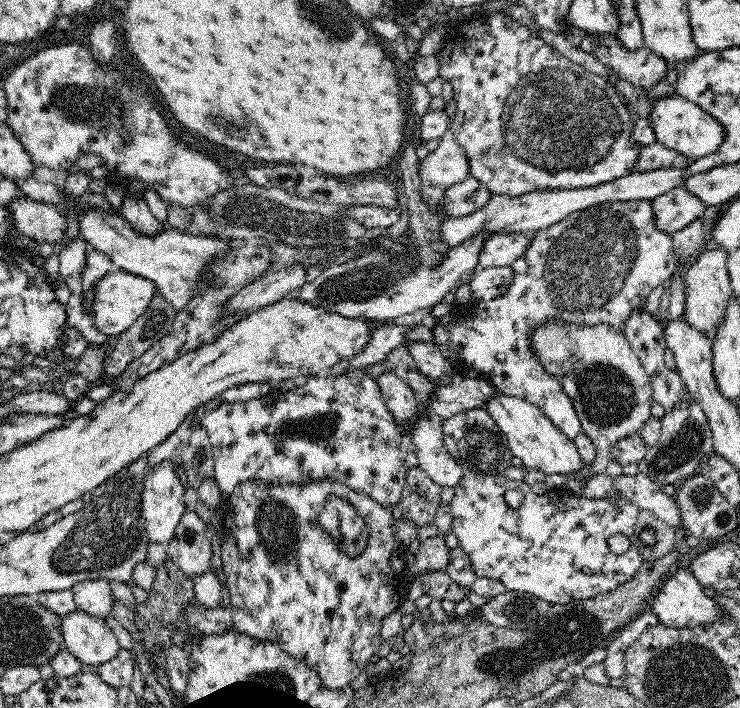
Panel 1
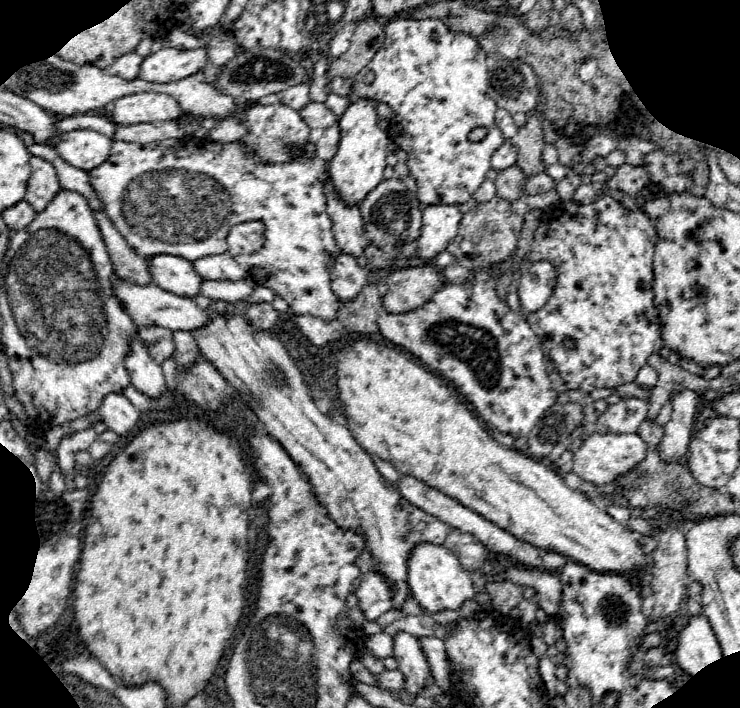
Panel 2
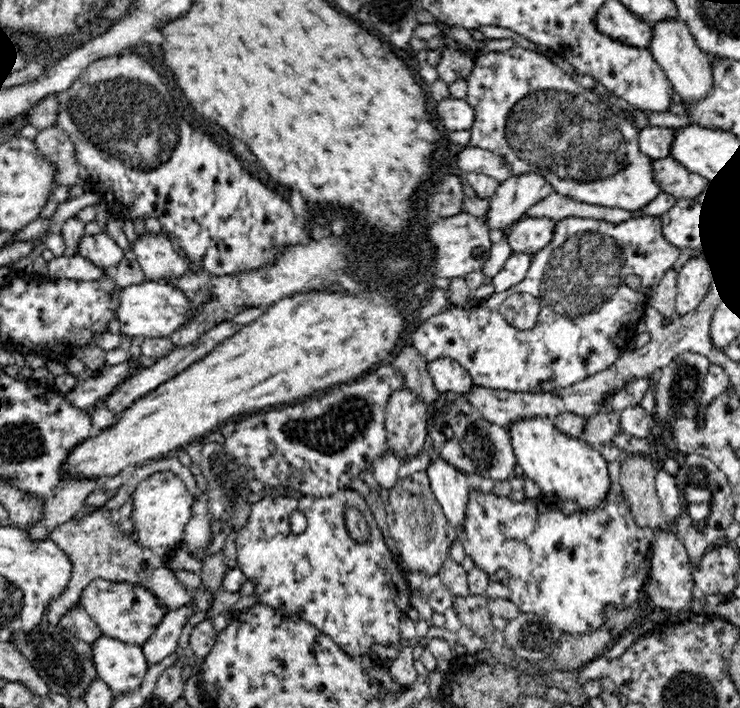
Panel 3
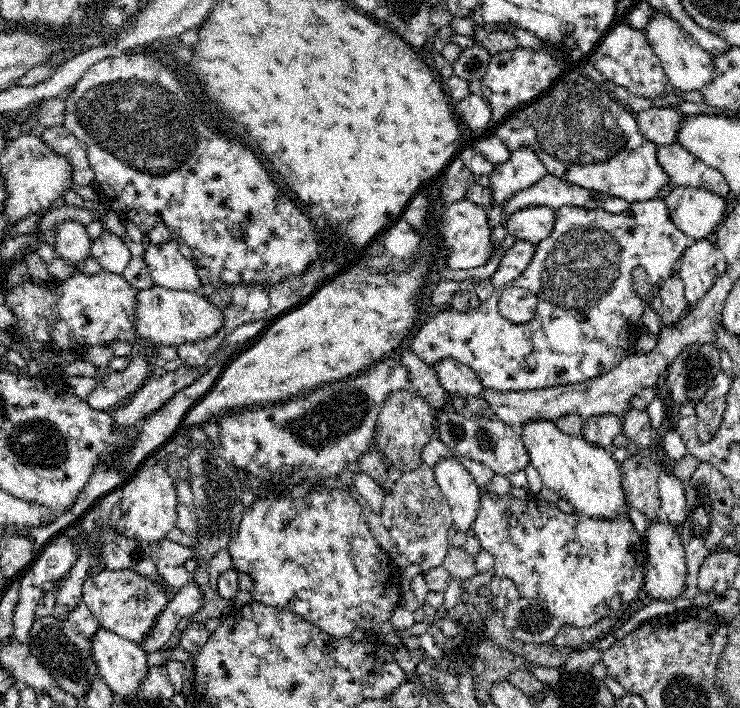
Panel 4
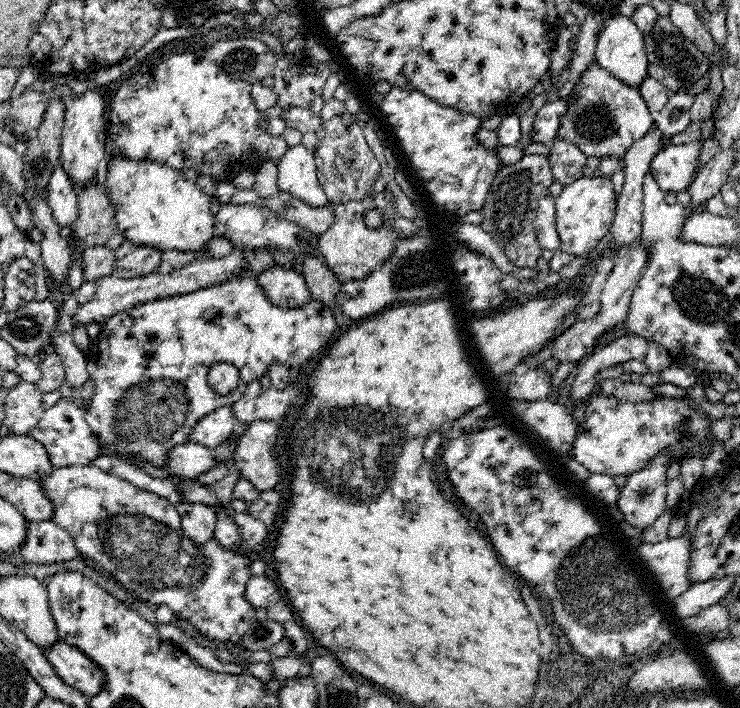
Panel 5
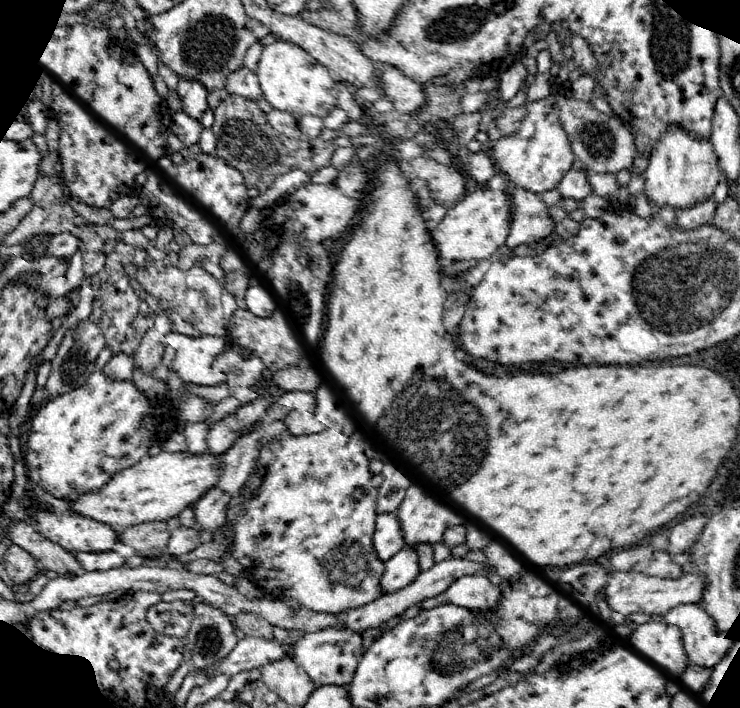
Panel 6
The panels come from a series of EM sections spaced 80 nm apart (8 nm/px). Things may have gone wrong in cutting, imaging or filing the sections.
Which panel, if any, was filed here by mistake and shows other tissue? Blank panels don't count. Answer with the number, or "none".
none

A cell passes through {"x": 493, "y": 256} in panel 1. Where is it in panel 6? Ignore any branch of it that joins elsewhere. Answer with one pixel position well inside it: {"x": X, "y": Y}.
{"x": 402, "y": 568}

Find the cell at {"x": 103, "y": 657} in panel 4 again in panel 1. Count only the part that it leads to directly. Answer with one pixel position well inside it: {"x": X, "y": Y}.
{"x": 87, "y": 636}

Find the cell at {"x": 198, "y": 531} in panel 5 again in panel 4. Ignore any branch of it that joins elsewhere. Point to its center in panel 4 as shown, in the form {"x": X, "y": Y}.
{"x": 524, "y": 170}

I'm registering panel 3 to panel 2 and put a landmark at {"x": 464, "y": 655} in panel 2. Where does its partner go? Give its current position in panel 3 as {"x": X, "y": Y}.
{"x": 68, "y": 295}

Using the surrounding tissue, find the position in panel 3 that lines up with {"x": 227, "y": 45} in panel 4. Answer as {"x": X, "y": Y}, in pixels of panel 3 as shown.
{"x": 211, "y": 37}

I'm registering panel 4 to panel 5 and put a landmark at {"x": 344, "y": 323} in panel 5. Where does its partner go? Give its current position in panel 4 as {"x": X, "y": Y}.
{"x": 408, "y": 355}

